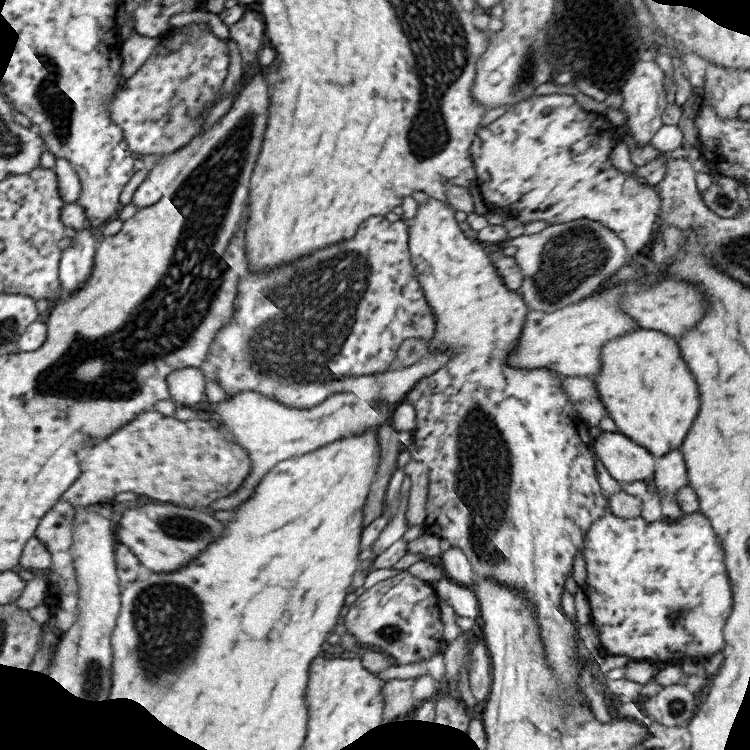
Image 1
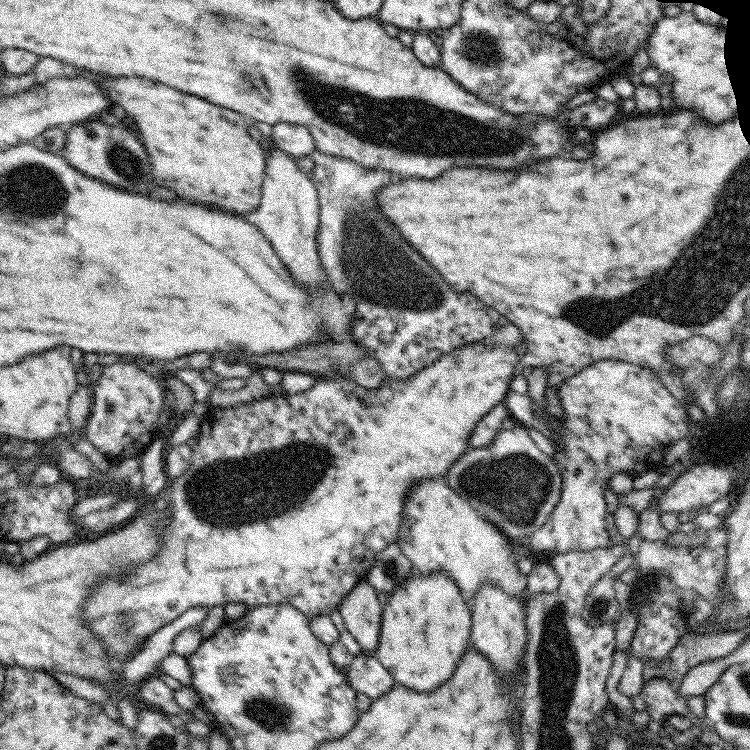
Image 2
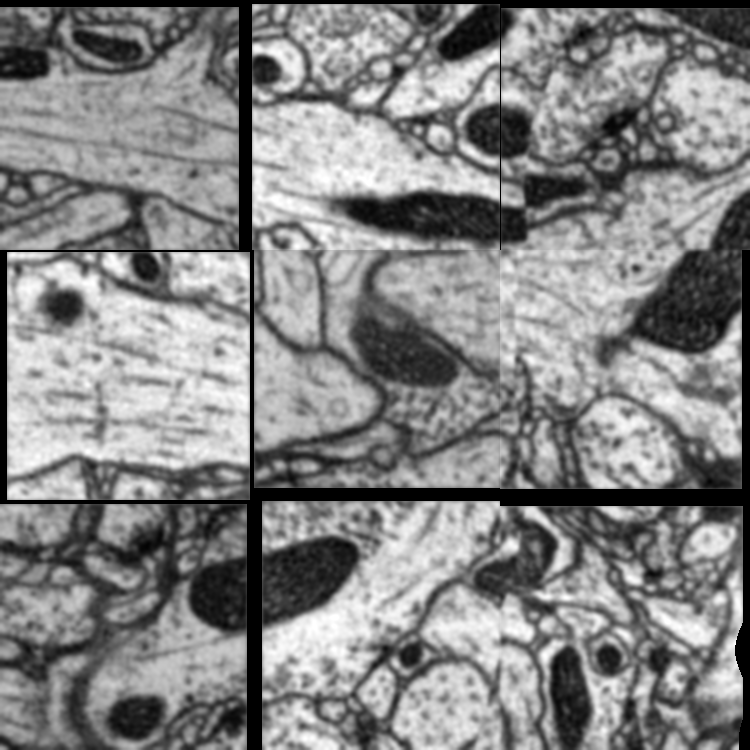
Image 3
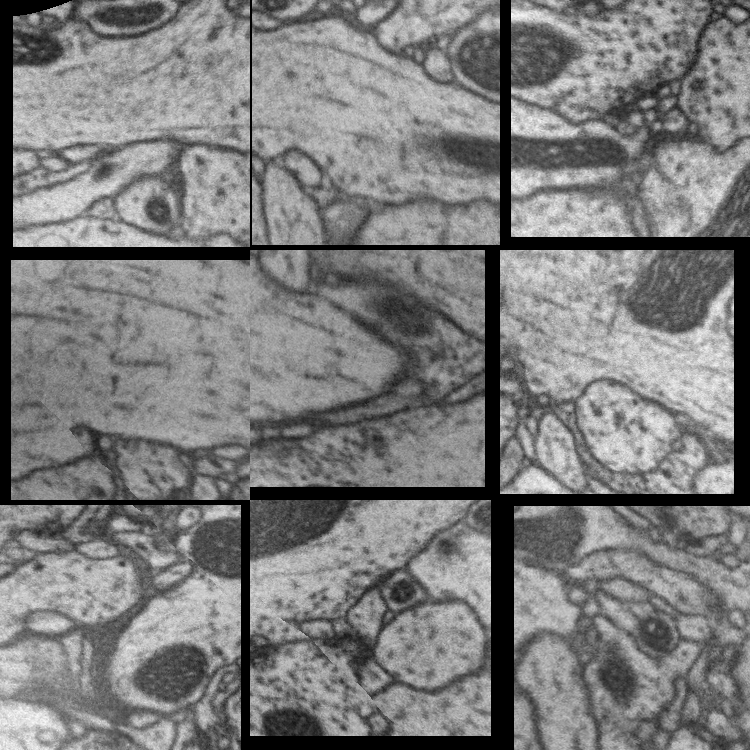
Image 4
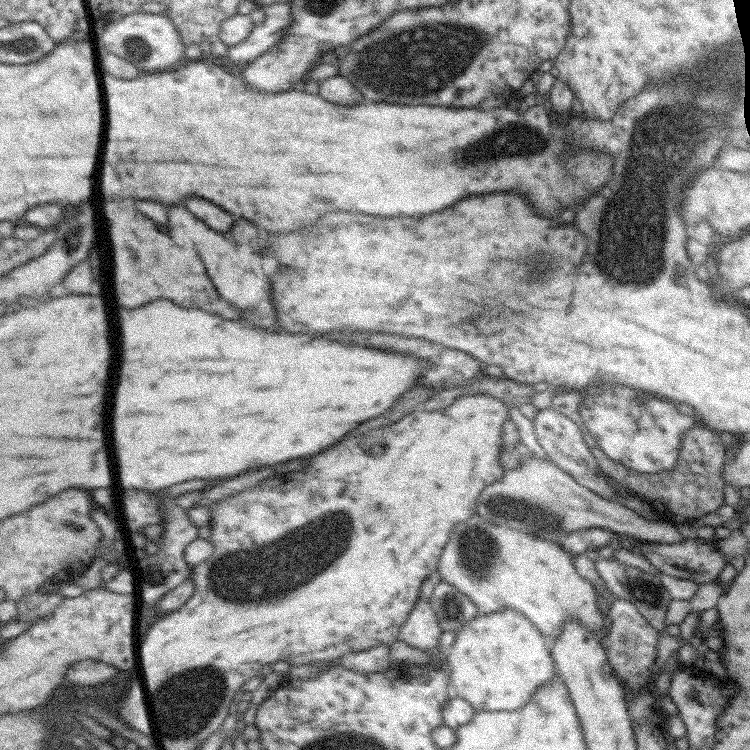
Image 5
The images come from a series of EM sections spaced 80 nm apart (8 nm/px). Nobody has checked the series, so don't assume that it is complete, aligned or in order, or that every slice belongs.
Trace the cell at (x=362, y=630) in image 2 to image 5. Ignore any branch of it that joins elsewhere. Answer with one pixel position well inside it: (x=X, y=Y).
(x=423, y=630)

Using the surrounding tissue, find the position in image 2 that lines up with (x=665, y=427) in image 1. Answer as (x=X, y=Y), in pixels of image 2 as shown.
(x=404, y=657)

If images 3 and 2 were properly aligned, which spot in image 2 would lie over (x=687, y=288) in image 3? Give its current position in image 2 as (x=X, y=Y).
(x=686, y=268)

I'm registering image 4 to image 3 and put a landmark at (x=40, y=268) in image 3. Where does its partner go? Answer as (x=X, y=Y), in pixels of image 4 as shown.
(x=62, y=229)

